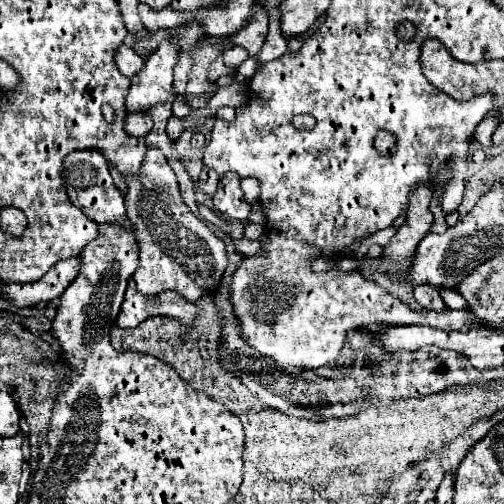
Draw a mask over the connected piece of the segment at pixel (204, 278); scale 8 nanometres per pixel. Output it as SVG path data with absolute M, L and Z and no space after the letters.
M148 146L140 172L134 176L122 174L122 180L126 182L124 204L140 246L140 266L132 276L138 292L158 294L174 290L188 302L196 302L210 294L210 288L220 284L222 272L228 264L226 248L224 242L216 238L214 232L182 202L174 170L166 162L162 150Z

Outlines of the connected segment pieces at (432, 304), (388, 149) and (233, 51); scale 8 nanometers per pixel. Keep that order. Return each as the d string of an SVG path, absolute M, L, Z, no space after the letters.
M424 284L422 286L414 286L414 298L426 310L444 310L446 308L442 298L440 298L440 294L438 294L438 288L434 288L430 284L428 286L424 286Z
M380 130L374 138L374 146L380 154L394 154L396 150L396 136L392 132L386 132L386 130Z
M230 48L230 50L226 52L226 56L224 56L226 64L232 66L232 68L238 68L246 58L248 58L248 56L246 56L244 48Z

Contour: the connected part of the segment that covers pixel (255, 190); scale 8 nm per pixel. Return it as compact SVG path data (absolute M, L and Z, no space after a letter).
M242 178L242 190L246 194L246 200L250 204L258 202L258 196L260 196L260 182L254 180L254 178Z

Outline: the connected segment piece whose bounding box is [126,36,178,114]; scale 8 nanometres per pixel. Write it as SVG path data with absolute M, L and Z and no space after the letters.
M168 36L160 48L148 58L146 66L132 78L126 96L126 112L148 112L168 102L172 96L172 68L178 62L178 40Z

